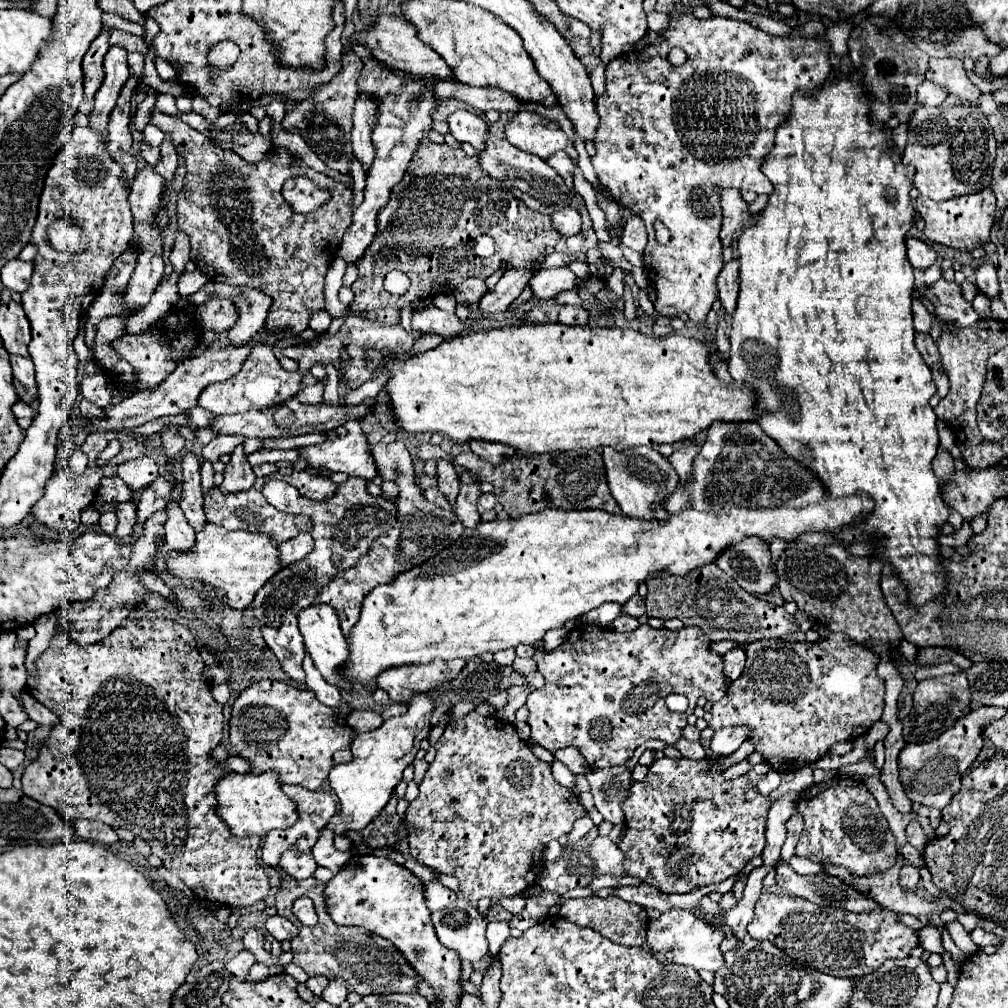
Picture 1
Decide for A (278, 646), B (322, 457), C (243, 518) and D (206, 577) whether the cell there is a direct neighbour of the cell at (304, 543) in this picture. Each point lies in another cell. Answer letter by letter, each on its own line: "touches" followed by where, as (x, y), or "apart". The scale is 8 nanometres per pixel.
A: touches (307, 554)
B: apart
C: touches (295, 536)
D: touches (279, 556)

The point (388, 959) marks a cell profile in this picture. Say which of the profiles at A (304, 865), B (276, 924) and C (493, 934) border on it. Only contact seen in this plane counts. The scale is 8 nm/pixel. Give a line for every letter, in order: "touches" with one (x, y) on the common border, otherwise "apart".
A: touches (298, 879)
B: touches (293, 923)
C: apart

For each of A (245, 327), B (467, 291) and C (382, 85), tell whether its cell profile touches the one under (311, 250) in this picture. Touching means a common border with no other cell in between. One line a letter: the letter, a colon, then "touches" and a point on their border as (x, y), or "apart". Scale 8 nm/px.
A: touches (250, 287)
B: apart
C: touches (345, 231)

